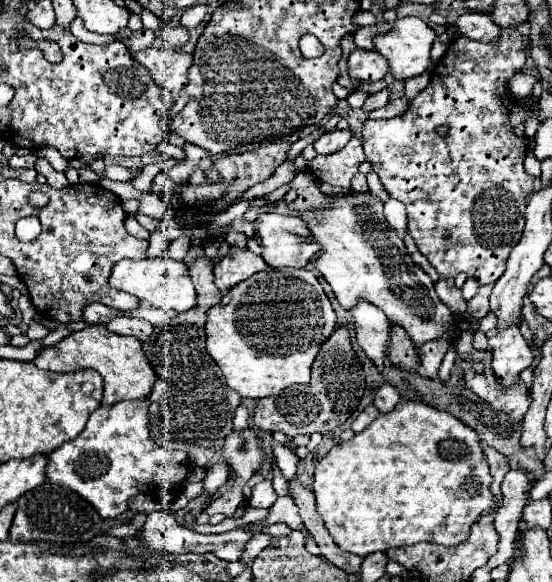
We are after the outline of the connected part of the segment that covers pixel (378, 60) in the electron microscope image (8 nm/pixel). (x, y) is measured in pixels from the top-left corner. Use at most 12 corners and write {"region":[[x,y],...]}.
{"region":[[356,49],[348,75],[362,81],[384,79],[390,65],[378,51]]}

